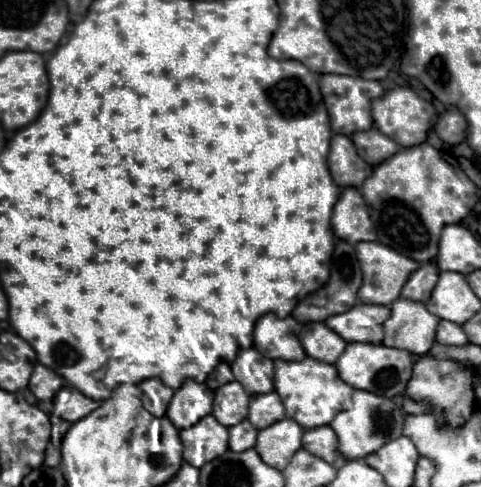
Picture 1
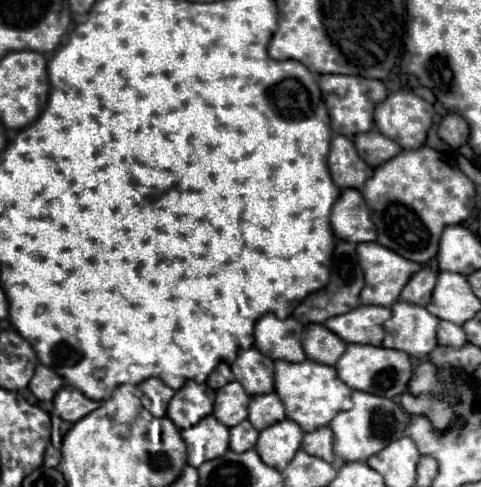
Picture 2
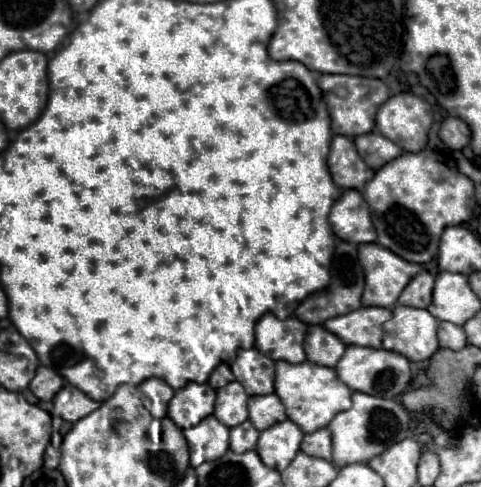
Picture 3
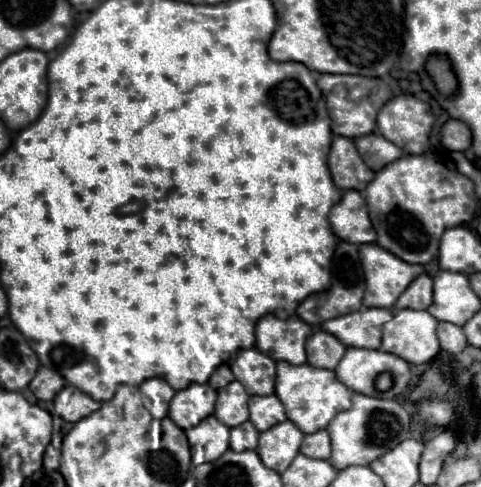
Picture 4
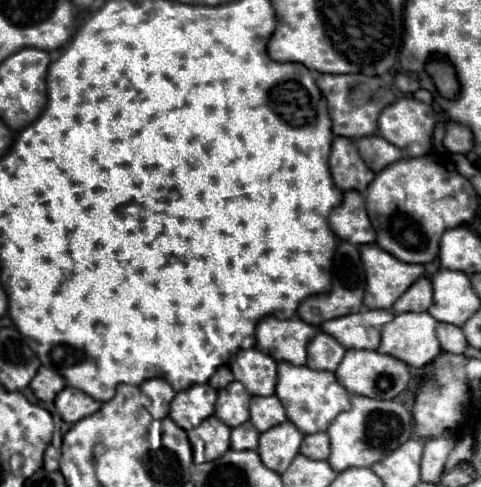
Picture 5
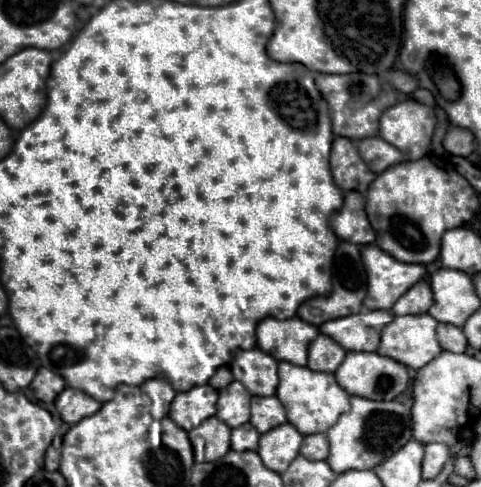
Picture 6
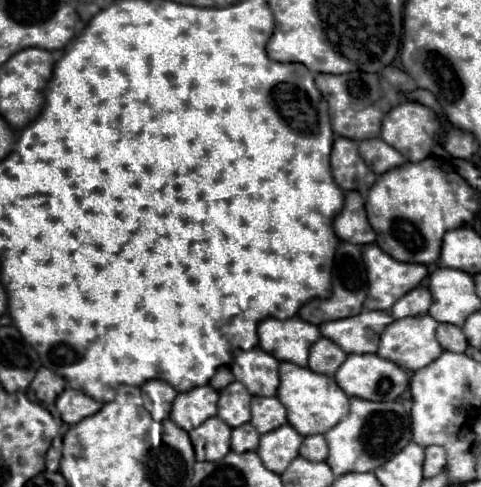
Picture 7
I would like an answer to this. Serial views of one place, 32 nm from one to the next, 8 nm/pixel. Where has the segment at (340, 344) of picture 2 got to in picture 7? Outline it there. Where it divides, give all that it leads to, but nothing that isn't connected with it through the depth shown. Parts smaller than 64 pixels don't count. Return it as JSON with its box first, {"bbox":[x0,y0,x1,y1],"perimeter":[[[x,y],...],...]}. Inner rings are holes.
{"bbox":[308,336,346,376],"perimeter":[[[320,336],[310,348],[308,368],[312,368],[314,372],[324,372],[332,376],[344,360],[346,360],[346,352],[332,340]]]}

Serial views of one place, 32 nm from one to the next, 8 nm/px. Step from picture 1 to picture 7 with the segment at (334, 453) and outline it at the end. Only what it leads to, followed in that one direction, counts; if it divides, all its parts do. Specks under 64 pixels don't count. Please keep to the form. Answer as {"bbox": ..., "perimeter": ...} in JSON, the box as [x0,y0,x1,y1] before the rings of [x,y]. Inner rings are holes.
{"bbox":[300,434,328,462],"perimeter":[[[316,434],[316,436],[306,436],[302,446],[300,446],[300,456],[304,456],[306,460],[312,460],[312,462],[322,462],[326,460],[328,456],[328,444],[324,440],[322,434]]]}

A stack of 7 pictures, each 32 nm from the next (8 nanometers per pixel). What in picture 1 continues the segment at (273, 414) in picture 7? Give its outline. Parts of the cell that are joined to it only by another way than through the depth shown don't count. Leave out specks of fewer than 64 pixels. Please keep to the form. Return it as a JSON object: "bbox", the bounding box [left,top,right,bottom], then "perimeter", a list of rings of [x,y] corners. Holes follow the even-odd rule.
{"bbox":[248,392,286,428],"perimeter":[[[268,392],[268,394],[256,394],[250,398],[250,412],[248,412],[248,420],[258,428],[268,428],[270,424],[274,424],[276,420],[282,420],[286,416],[284,412],[284,404],[280,400],[280,396],[276,396],[276,392]]]}

